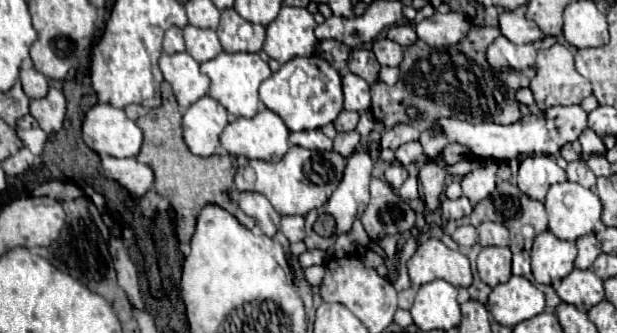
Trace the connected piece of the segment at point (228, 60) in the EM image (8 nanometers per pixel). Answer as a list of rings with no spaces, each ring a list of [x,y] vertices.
[[[221,52],[213,60],[207,60],[201,64],[201,72],[209,76],[211,86],[209,86],[209,96],[221,102],[231,116],[245,116],[251,118],[259,112],[259,84],[271,76],[271,70],[267,62],[259,54],[251,52]]]

